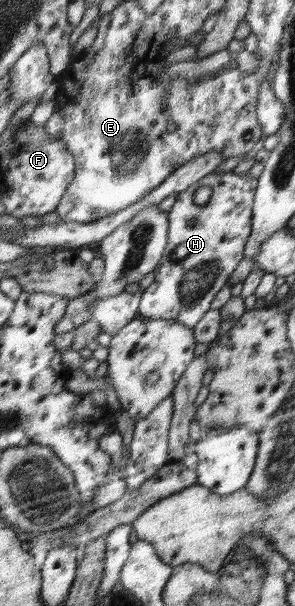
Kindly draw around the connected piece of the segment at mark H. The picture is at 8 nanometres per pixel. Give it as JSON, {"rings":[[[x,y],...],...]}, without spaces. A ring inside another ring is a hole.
{"rings":[[[212,172],[177,195],[175,205],[168,213],[167,245],[160,264],[154,270],[154,282],[141,294],[138,316],[177,320],[190,328],[198,324],[204,312],[210,310],[210,302],[214,300],[218,290],[227,285],[238,263],[244,258],[245,246],[252,234],[253,200],[256,198],[257,183],[256,178],[250,178],[246,173]],[[200,186],[210,186],[213,190],[211,199],[202,206],[195,205],[191,198],[192,193]]]}

